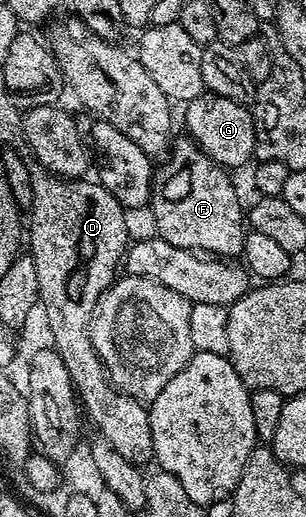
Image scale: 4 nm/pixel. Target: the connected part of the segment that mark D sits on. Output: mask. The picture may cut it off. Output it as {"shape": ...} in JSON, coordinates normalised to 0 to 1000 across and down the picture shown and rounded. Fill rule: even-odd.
{"shape":[[[118,311],[98,315],[98,348],[105,350],[105,397],[92,402],[92,416],[98,416],[98,431],[92,424],[92,470],[98,462],[92,491],[105,497],[105,505],[118,513],[124,584],[131,588],[131,602],[150,607],[150,632],[163,638],[167,652],[176,654],[176,658],[170,658],[170,669],[176,677],[196,683],[196,698],[209,698],[209,706],[222,712],[222,729],[235,729],[242,760],[255,768],[265,793],[275,797],[278,809],[291,812],[291,816],[294,810],[307,816],[307,826],[320,832],[310,836],[317,836],[330,847],[346,849],[353,861],[366,861],[366,868],[379,868],[379,876],[395,876],[402,884],[418,884],[418,892],[454,899],[474,899],[477,894],[493,894],[503,876],[503,863],[497,861],[497,822],[490,820],[490,797],[480,781],[461,772],[435,772],[425,764],[405,762],[402,756],[386,754],[386,750],[359,739],[346,723],[346,710],[337,708],[327,698],[301,667],[301,652],[294,650],[294,623],[307,611],[314,590],[327,582],[333,569],[379,545],[379,534],[389,530],[382,524],[392,524],[412,497],[412,480],[422,478],[431,468],[425,439],[412,433],[412,416],[418,416],[415,402],[399,400],[392,389],[379,389],[379,381],[366,381],[366,373],[353,373],[353,366],[340,366],[330,354],[317,350],[281,354],[284,350],[232,350],[209,346],[196,338],[180,338],[173,331],[160,331],[154,323],[134,323]]]}

